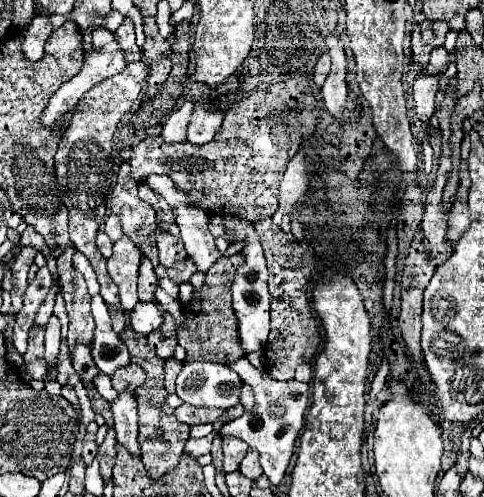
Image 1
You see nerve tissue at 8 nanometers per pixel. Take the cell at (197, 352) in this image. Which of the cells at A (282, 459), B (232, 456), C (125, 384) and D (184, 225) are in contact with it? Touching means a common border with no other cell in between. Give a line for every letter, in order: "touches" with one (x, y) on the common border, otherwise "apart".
A: touches (233, 360)
B: apart
C: apart
D: touches (213, 264)

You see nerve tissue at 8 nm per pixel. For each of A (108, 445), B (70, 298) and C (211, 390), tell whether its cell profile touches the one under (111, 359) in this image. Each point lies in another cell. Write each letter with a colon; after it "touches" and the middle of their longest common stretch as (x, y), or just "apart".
A: apart
B: touches (93, 320)
C: apart

